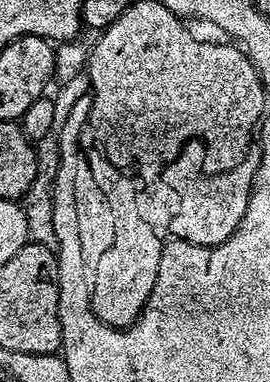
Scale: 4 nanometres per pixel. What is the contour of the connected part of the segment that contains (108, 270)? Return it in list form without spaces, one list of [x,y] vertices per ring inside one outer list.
[[[120,173],[130,183],[130,195],[124,199],[114,199],[116,207],[116,247],[104,255],[104,263],[100,263],[100,275],[96,275],[96,308],[100,311],[100,319],[111,327],[131,327],[144,312],[150,293],[154,289],[154,281],[158,277],[160,258],[166,240],[157,237],[154,229],[148,225],[148,205],[140,201],[142,187],[128,179],[128,173]]]

